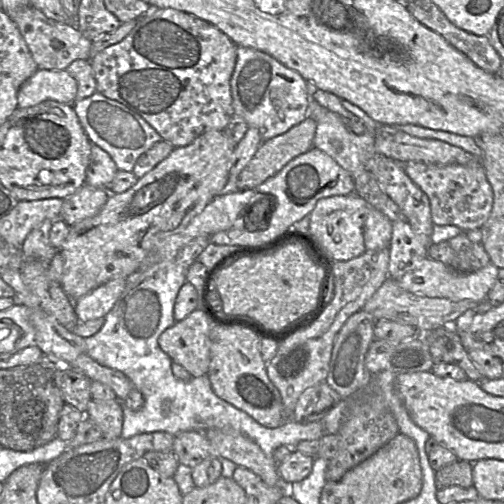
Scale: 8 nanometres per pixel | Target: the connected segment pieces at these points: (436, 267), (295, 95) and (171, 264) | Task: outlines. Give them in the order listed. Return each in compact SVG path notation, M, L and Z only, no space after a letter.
M426 258L418 268L409 271L397 281L401 288L418 296L447 298L453 301L472 300L483 302L494 285L498 273L499 268L491 262L475 272L460 273L442 262Z
M237 47L237 59L230 80L234 114L244 118L249 127L257 128L263 141L285 133L306 119L310 97L307 82L296 71L272 56L248 47Z
M167 260L147 269L139 269L127 279L124 292L116 301L112 309L104 317L104 325L93 336L84 338L87 354L99 364L124 373L144 397L144 404L139 410L131 410L123 405L123 426L120 437L131 438L137 434L151 433L156 431L168 432L174 436L186 431L201 431L205 433L210 428L220 430L235 430L252 439L265 455L273 458L273 452L280 446L295 448L304 440L319 440L324 435L336 435L347 416L355 396L341 399L320 421L301 424L293 420L286 420L277 428L267 428L259 424L246 412L236 408L232 404L218 397L211 387L207 374L200 377L192 377L189 381L176 378L172 372L171 358L160 348L159 336L176 321L173 310L177 294L186 282L186 270L176 263L175 260Z

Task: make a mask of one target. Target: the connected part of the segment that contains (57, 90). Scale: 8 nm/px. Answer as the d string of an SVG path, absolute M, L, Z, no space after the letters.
M38 69L19 89L18 108L35 106L46 100L73 104L77 100L77 81L66 70Z

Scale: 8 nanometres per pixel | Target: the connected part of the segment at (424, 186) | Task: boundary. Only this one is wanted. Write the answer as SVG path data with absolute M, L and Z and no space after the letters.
M410 161L404 163L404 169L428 196L434 225L456 226L469 231L481 228L488 220L493 206L493 190L480 161L477 164L446 166Z

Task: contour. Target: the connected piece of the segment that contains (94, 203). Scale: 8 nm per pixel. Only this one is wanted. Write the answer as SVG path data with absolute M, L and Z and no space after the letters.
M83 185L63 200L60 218L69 226L99 213L109 198L107 188Z

